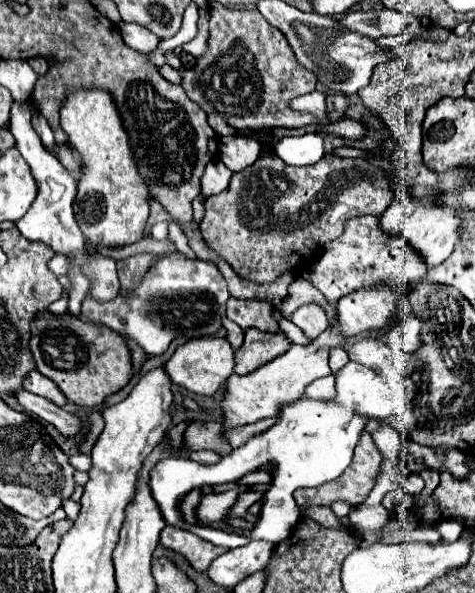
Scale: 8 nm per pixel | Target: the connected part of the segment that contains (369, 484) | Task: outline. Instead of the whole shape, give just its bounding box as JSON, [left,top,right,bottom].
[295,429,383,507]

